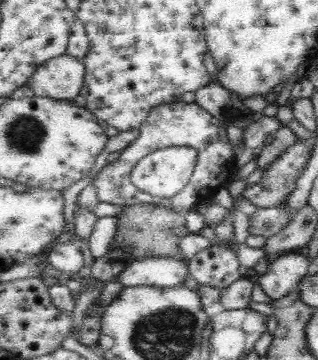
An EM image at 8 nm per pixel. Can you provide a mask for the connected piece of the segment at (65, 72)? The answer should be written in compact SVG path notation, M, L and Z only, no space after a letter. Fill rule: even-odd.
M64 54L38 66L27 85L36 96L70 101L80 95L80 89L85 86L86 74L84 61Z

